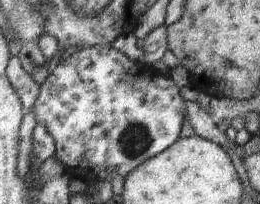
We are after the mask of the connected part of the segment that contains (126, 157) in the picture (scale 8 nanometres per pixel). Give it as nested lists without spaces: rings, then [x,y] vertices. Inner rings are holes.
[[[112,46],[83,47],[58,63],[40,84],[31,110],[37,123],[43,123],[53,137],[54,155],[69,176],[87,184],[111,182],[116,176],[125,178],[131,170],[169,148],[181,136],[187,96],[175,86],[171,77],[166,78],[154,67],[129,59]]]

